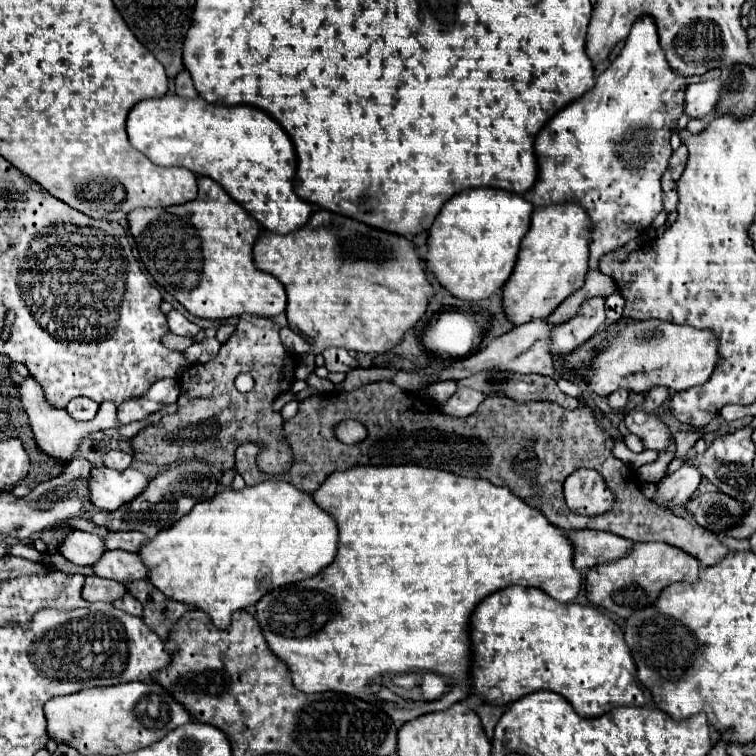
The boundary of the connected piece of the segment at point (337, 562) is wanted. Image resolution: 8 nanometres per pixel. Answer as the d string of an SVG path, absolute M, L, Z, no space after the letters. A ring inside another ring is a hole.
M361 465L361 467L347 469L347 471L331 473L321 483L321 489L317 489L311 497L337 523L339 543L337 543L337 555L335 555L333 563L327 565L321 573L317 573L316 576L307 579L307 581L283 585L283 587L269 591L255 605L255 609L257 609L255 619L259 621L263 637L269 645L269 649L287 665L297 691L303 691L303 693L325 693L325 691L347 693L347 695L353 695L357 699L363 699L367 703L377 705L395 723L403 725L403 723L413 721L415 717L421 717L425 713L449 709L453 703L463 701L469 695L469 691L471 691L471 687L469 687L469 639L465 639L465 635L467 635L465 627L469 627L469 617L471 617L475 605L479 601L483 601L487 595L501 591L509 585L523 585L523 587L537 587L559 603L569 603L579 593L581 575L573 567L573 547L569 545L565 533L561 529L549 525L549 521L545 521L545 517L541 517L541 513L537 513L537 509L529 509L529 505L525 505L523 501L517 501L517 497L513 497L513 493L509 489L489 485L489 481L469 481L467 477L457 477L457 475L447 473L447 471L419 467L419 465L389 465L389 467L373 467L373 465L363 467ZM425 673L435 673L445 681L447 691L443 693L443 697L439 697L435 701L423 699L421 683L423 683Z

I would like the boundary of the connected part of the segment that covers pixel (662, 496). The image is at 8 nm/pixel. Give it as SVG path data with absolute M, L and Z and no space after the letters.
M683 465L673 475L663 477L657 483L657 493L653 497L653 503L659 507L677 507L691 499L691 495L697 491L697 485L701 481L701 473L693 465Z

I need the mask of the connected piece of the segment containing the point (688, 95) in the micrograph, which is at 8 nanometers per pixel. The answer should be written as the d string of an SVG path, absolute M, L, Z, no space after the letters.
M703 81L697 85L689 85L685 91L685 115L691 119L705 119L713 113L715 101L721 91L721 81Z

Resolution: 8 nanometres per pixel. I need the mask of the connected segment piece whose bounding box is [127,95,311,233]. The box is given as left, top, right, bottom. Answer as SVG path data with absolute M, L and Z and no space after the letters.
M165 95L161 99L145 99L131 107L127 115L129 143L159 167L185 167L195 175L205 175L217 181L229 197L233 197L245 211L249 211L265 229L275 233L291 233L305 225L311 205L293 193L293 175L297 169L297 155L289 135L273 117L253 105L213 105L201 97L181 99L179 95Z

